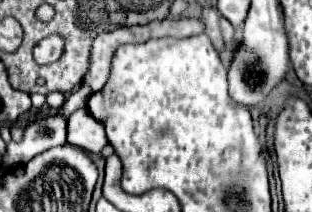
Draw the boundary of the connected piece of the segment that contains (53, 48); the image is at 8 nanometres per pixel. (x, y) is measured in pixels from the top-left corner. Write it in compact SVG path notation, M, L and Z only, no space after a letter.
M49 36L49 38L41 40L41 44L37 44L37 50L33 50L33 52L35 52L35 60L39 62L39 65L51 64L61 56L63 40L61 40L61 36Z

